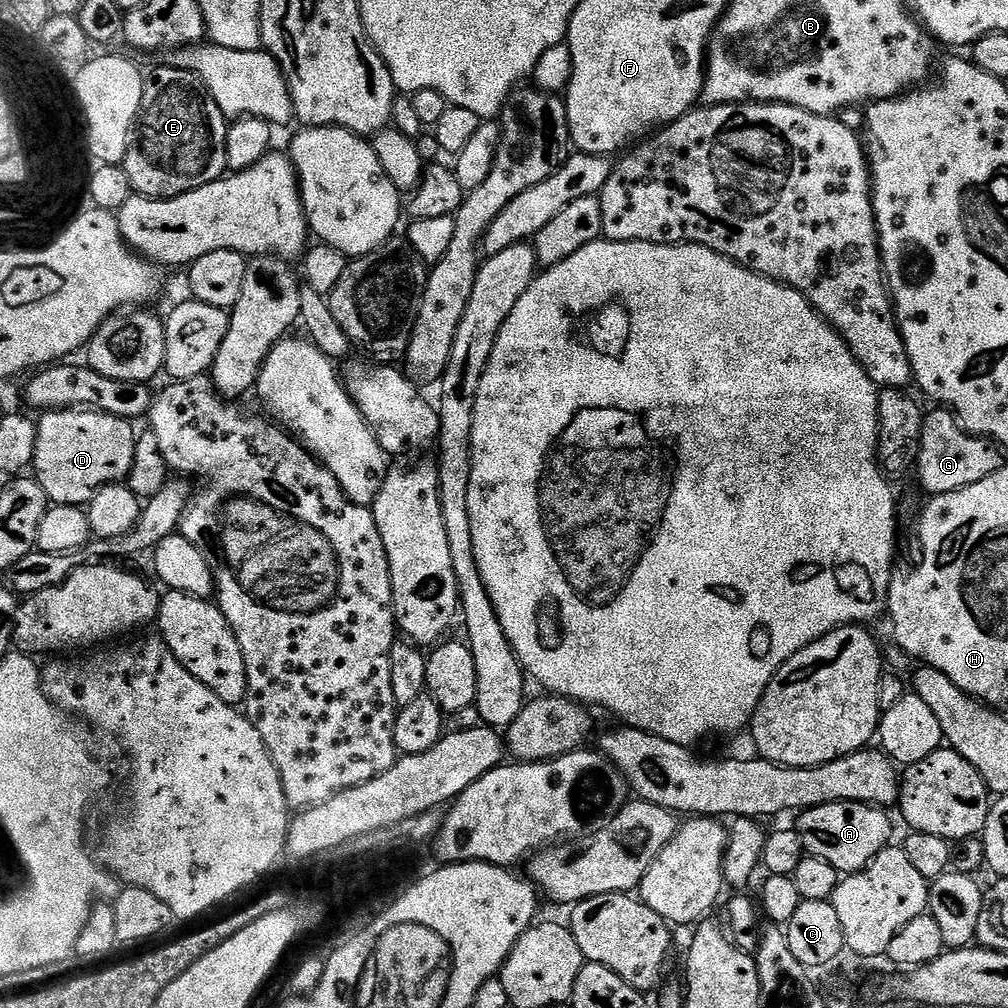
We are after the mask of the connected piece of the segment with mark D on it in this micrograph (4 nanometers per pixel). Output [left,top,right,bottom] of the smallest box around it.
[30,410,138,506]

